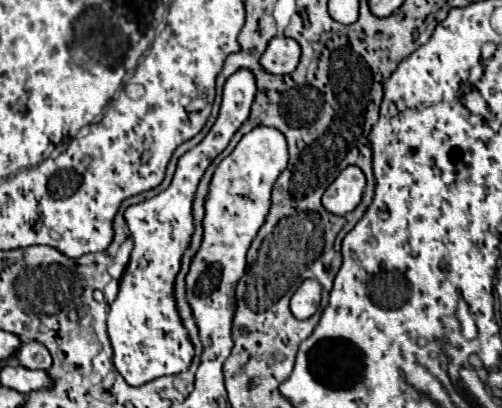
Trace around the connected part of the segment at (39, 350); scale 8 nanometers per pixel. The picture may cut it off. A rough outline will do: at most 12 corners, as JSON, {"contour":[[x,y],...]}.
{"contour":[[22,343],[16,357],[28,369],[52,367],[42,343]]}

